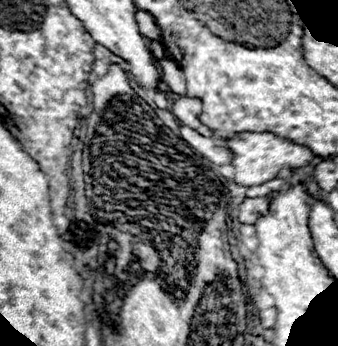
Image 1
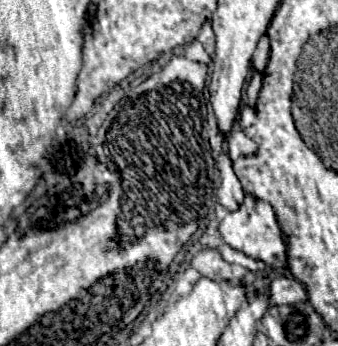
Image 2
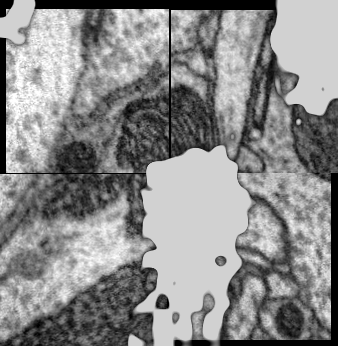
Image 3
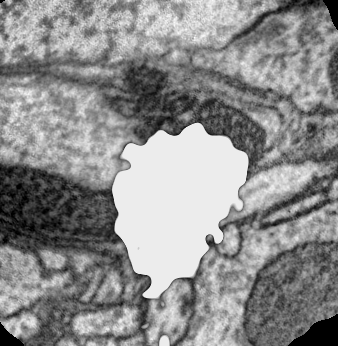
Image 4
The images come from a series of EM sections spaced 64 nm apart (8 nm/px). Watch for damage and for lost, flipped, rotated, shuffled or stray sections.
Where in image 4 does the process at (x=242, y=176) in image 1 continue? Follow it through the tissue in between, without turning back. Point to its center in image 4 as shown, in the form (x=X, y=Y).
(x=169, y=306)

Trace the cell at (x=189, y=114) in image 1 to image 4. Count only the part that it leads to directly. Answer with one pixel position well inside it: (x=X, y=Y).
(x=227, y=244)

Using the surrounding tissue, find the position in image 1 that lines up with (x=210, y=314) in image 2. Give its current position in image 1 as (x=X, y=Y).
(x=294, y=239)

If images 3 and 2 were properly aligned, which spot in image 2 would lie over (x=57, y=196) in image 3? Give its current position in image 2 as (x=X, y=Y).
(x=60, y=195)

